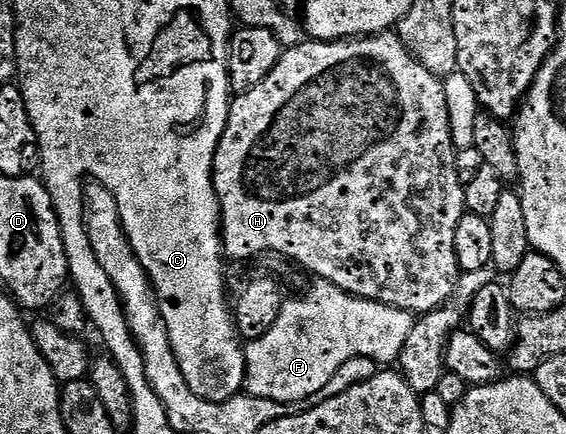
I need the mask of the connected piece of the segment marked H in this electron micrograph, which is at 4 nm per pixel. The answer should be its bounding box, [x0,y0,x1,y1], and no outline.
[213,32,467,316]

